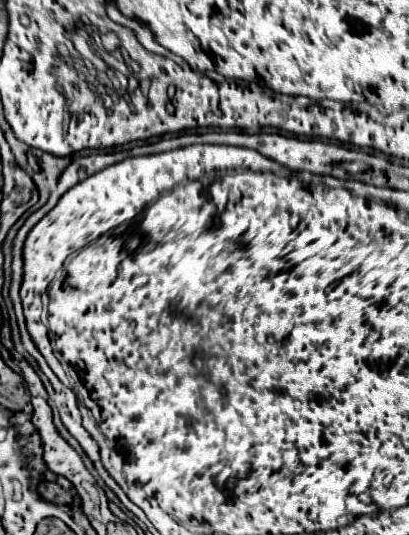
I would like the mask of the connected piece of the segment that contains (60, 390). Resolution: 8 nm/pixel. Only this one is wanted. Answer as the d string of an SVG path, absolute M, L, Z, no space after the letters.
M51 381L53 383L53 389L57 393L55 397L55 403L59 407L59 413L61 413L61 421L63 425L69 429L69 433L79 441L79 445L83 447L83 451L87 453L87 457L93 461L95 469L99 475L105 475L105 467L101 463L101 457L99 457L99 445L93 441L93 437L83 429L81 425L81 413L79 413L79 407L77 407L77 399L75 399L75 393L65 387L61 381Z

